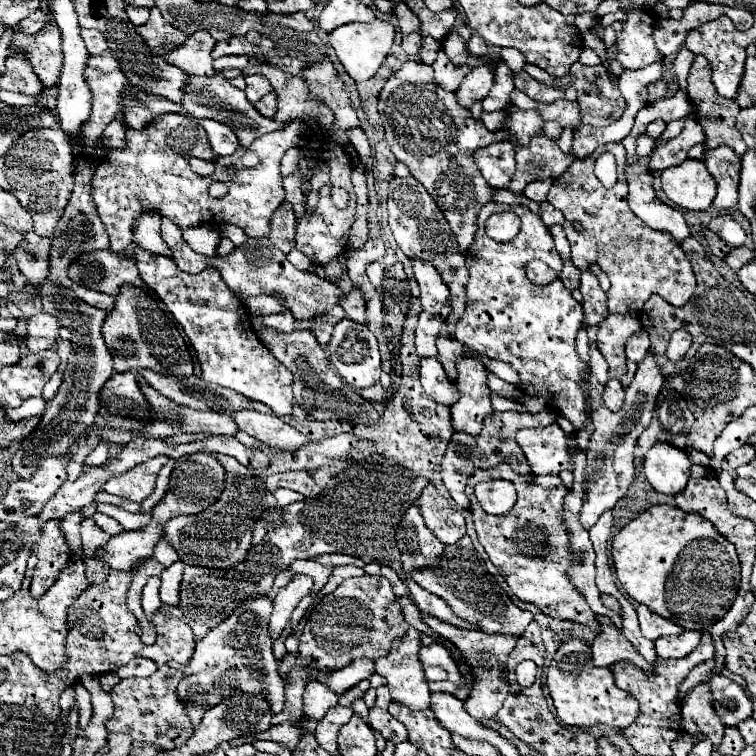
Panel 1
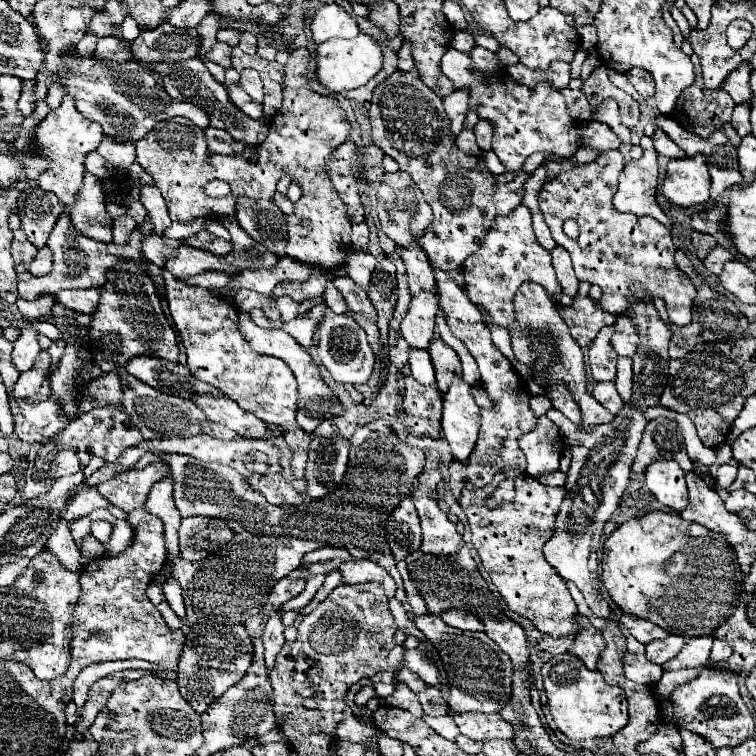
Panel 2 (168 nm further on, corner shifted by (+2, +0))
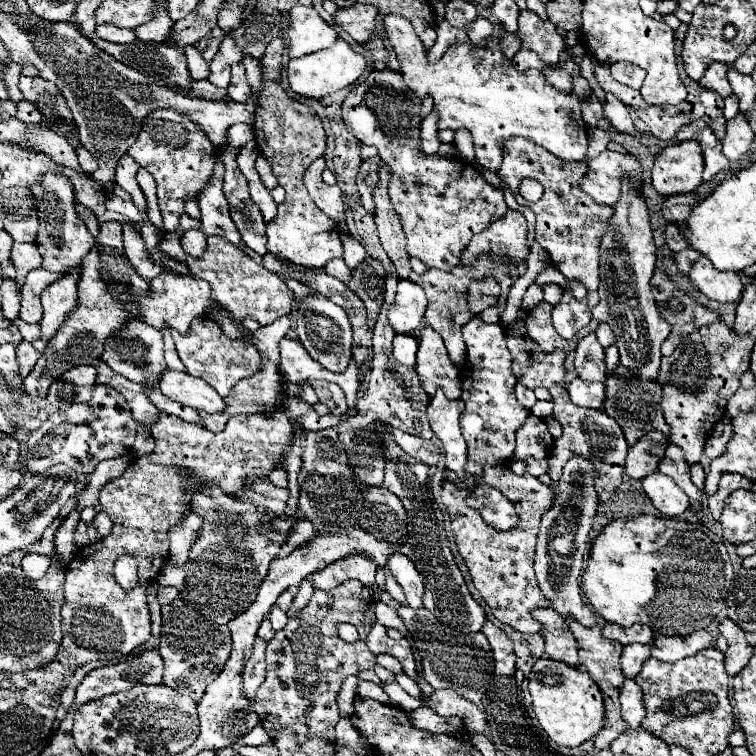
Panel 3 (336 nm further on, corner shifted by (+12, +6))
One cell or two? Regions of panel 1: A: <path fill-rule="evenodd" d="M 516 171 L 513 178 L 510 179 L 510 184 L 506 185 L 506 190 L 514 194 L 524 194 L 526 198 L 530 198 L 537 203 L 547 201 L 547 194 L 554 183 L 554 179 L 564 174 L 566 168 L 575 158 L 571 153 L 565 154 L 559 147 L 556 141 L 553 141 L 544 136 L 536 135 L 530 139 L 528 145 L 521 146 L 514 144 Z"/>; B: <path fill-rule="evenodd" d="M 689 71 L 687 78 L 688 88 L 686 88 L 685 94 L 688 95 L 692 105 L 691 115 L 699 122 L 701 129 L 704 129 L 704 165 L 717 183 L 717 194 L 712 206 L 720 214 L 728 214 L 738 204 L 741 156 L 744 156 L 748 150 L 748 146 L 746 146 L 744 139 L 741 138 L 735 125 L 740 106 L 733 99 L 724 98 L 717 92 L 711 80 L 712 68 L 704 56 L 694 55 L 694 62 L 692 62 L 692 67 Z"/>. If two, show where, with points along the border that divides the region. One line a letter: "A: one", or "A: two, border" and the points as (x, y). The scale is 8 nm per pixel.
A: two, border (553, 179), (551, 177), (535, 179), (524, 187), (523, 193)
B: two, border (705, 148), (712, 148), (720, 143), (725, 143), (740, 157)

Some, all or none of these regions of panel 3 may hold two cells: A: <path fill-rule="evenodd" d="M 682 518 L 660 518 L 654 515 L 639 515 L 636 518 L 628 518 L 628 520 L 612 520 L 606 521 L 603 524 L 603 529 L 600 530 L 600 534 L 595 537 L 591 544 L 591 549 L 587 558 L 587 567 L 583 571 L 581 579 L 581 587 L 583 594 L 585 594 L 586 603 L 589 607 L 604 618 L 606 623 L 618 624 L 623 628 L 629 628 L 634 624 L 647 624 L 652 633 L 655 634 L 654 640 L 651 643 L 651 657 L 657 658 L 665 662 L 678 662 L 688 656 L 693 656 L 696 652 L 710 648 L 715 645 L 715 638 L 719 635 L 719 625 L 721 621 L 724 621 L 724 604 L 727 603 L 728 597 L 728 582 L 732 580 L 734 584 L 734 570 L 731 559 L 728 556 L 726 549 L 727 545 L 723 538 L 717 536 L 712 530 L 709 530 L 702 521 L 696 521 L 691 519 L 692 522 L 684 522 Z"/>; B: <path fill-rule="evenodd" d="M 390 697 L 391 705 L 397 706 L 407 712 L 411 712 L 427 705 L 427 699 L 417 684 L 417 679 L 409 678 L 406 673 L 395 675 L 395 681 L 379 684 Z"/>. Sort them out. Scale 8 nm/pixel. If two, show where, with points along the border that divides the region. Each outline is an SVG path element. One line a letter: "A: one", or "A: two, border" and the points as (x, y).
A: two, border (655, 636), (686, 635), (692, 631), (705, 629), (715, 637)
B: two, border (394, 681), (411, 695), (423, 697)

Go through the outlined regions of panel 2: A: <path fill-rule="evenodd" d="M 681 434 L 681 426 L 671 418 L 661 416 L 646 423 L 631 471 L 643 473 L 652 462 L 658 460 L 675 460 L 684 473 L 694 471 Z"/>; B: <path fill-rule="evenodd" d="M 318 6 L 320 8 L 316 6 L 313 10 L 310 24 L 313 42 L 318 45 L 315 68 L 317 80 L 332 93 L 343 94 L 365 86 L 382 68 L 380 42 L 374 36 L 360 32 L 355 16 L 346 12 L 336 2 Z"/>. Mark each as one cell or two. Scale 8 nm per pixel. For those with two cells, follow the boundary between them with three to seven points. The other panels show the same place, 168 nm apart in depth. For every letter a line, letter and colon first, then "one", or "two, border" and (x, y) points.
A: one
B: two, border (360, 32), (352, 37), (334, 36), (326, 41), (322, 41), (318, 45)

